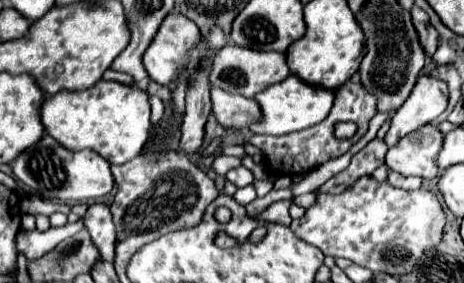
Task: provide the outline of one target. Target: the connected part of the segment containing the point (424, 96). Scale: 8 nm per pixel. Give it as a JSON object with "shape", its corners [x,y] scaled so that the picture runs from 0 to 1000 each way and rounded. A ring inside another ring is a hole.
{"shape":[[[929,269],[903,276],[886,318],[877,360],[843,417],[843,445],[830,481],[830,509],[843,523],[881,466],[925,438],[963,382],[963,297]]]}

